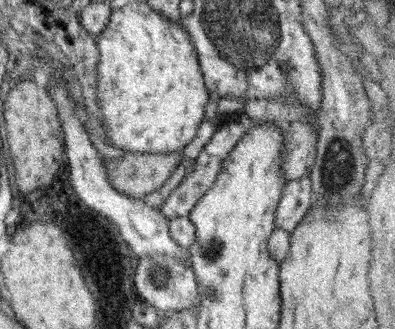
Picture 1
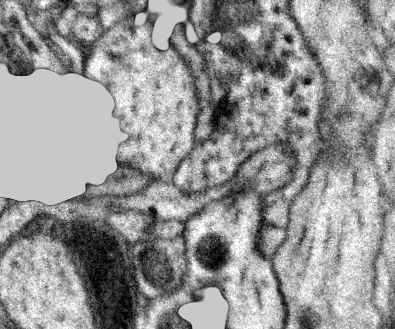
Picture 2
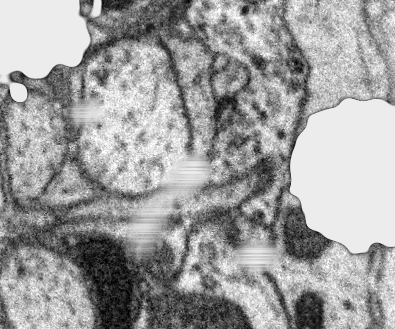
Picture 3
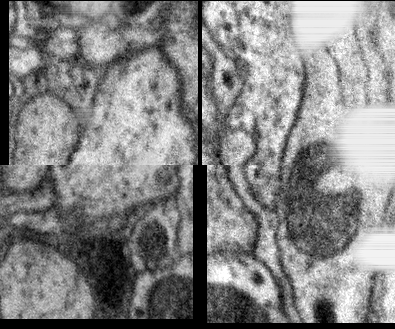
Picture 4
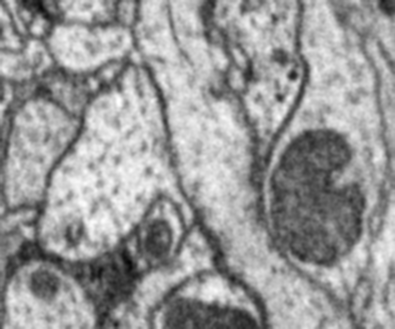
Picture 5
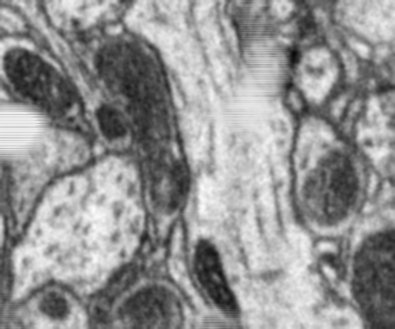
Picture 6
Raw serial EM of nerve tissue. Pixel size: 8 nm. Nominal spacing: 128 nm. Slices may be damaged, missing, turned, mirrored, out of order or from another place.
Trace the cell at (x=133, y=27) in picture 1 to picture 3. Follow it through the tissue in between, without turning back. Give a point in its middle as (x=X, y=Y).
(x=135, y=139)

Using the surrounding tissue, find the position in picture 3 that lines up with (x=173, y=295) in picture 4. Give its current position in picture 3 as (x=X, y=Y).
(x=178, y=305)

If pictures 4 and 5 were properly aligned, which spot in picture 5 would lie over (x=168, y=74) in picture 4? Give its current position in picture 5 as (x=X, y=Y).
(x=159, y=74)

